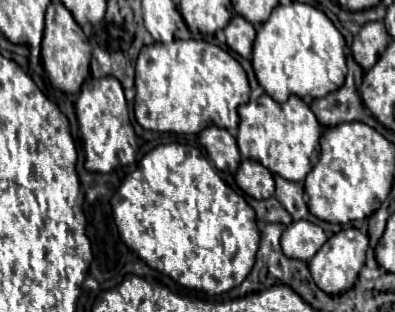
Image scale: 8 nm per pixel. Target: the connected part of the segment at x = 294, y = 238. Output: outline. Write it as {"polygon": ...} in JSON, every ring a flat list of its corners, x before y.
{"polygon":[[298,220,292,222,284,234,282,234,282,252,288,258,308,262,318,248,326,242,326,234,320,226,308,222,308,220]]}

